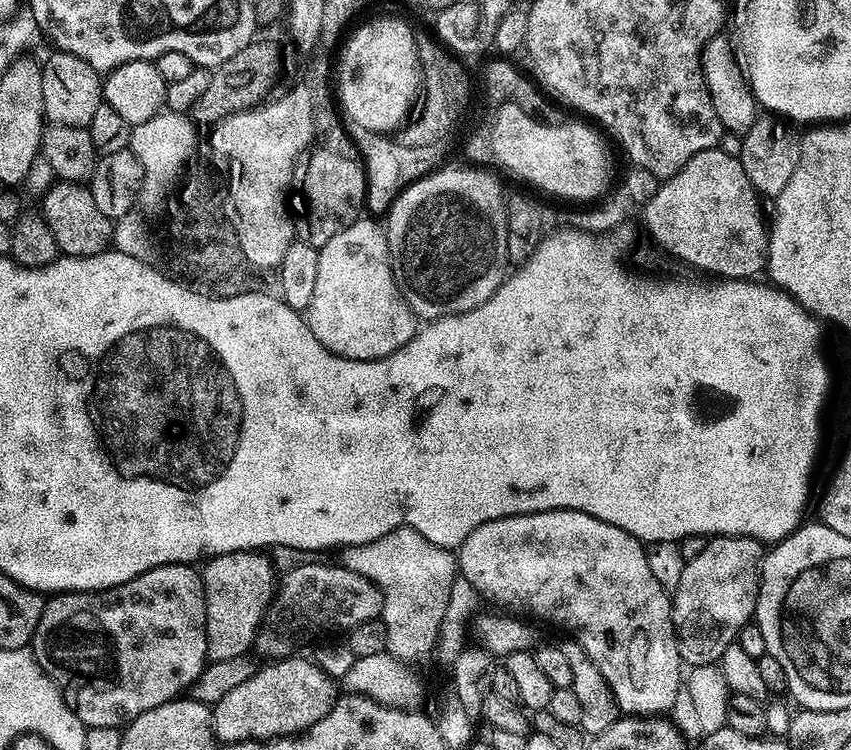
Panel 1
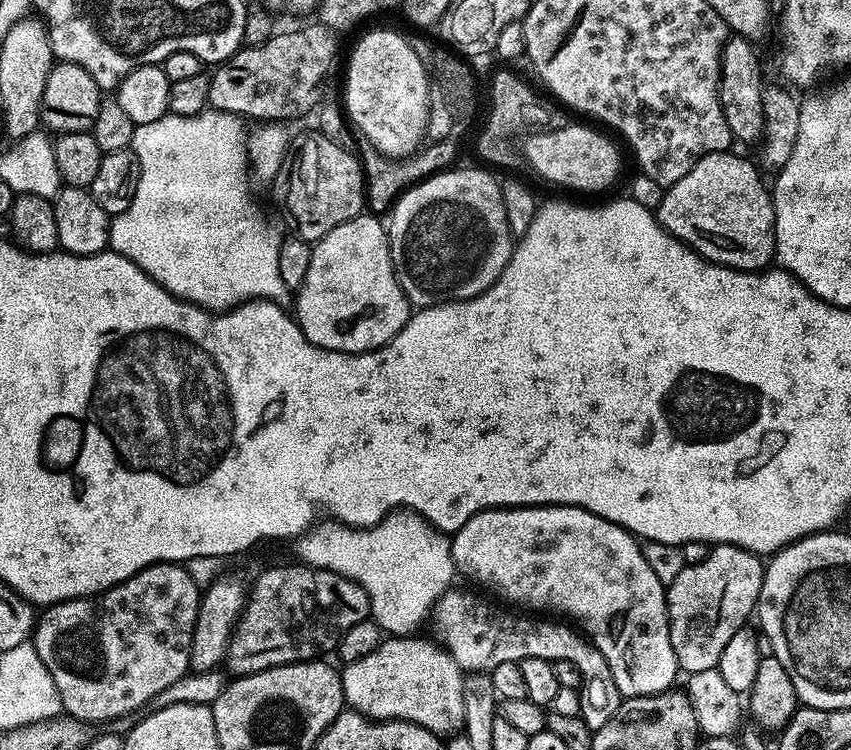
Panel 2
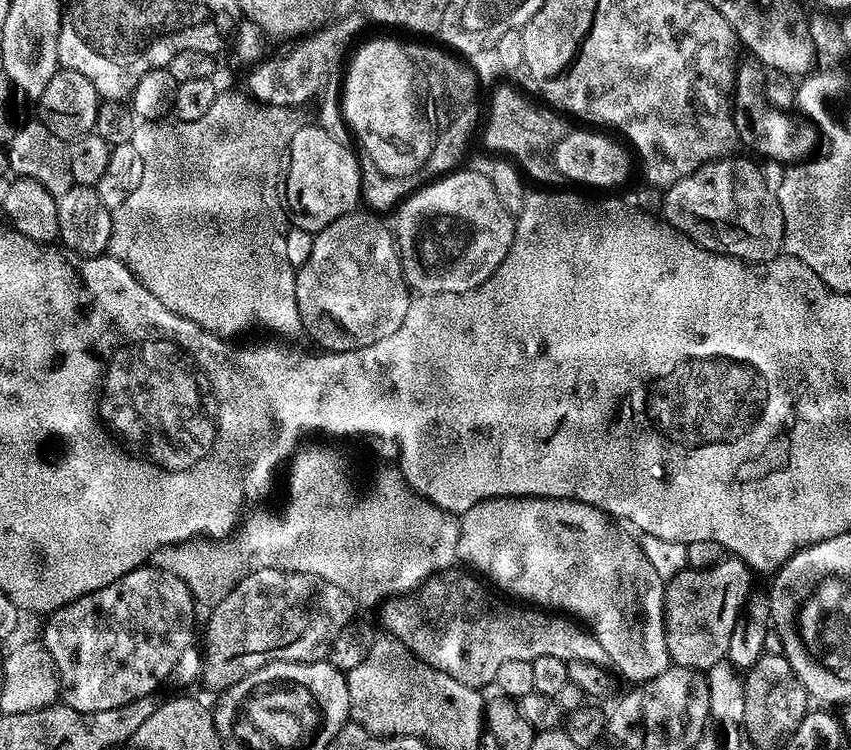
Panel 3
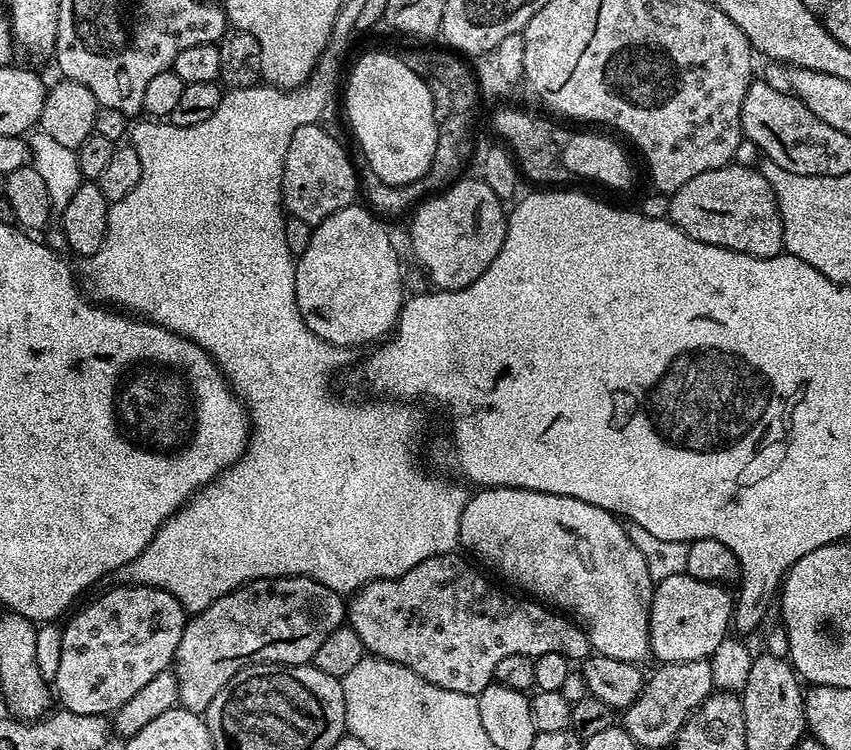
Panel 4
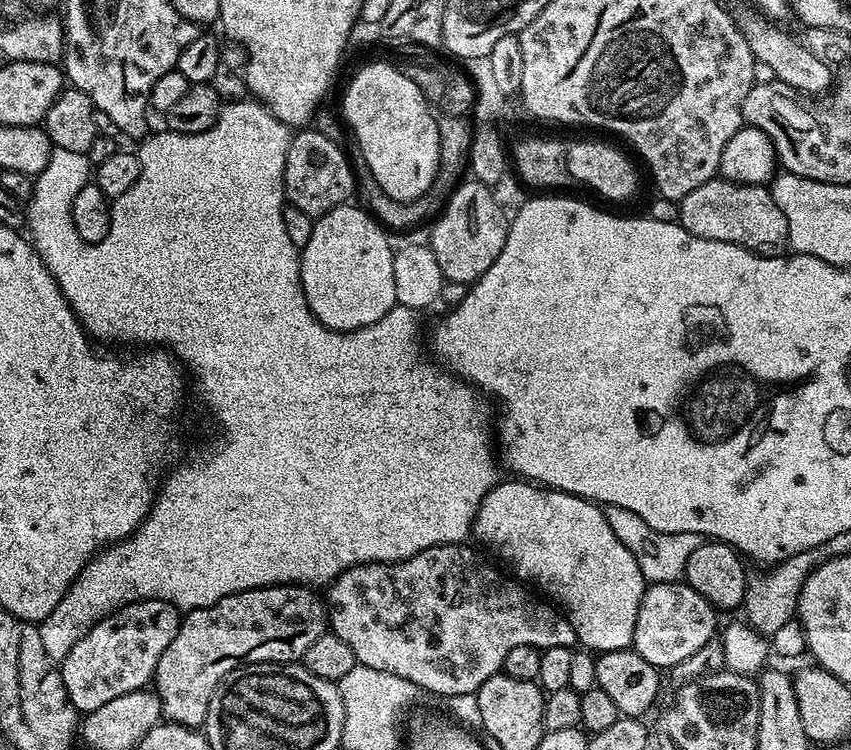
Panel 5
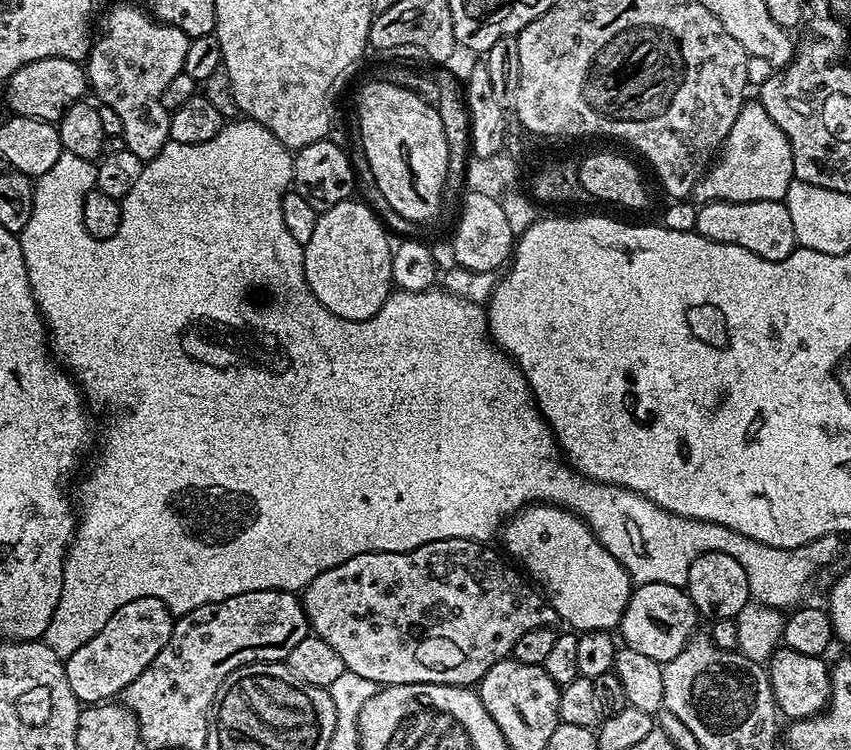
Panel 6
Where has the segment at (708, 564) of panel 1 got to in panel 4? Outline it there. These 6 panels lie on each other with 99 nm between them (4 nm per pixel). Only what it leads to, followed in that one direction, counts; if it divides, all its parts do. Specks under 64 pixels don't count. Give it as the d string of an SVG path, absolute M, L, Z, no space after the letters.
M687 574L659 581L652 593L652 605L648 611L648 647L651 655L657 656L661 665L708 660L714 654L718 642L722 642L729 635L730 625L734 620L734 600L731 595L728 597L728 591L727 587L702 582Z

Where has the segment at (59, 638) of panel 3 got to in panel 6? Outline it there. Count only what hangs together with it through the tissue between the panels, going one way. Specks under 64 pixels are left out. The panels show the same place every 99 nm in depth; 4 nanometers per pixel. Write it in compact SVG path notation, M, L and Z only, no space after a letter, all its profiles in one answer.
M134 598L134 602L126 602L126 606L122 606L122 610L118 610L118 614L114 614L114 618L110 618L110 622L90 638L90 642L86 642L86 646L78 646L78 650L63 661L66 679L81 705L102 704L119 697L124 688L130 686L130 682L134 682L134 678L138 678L154 658L158 658L162 646L170 642L173 623L173 612L158 598Z

